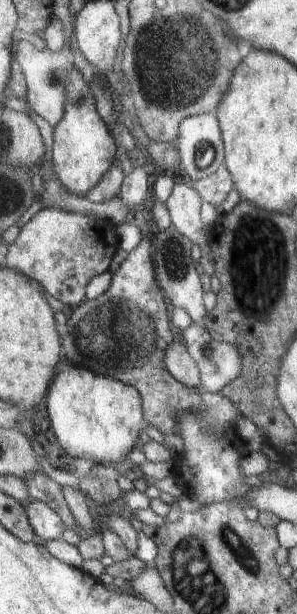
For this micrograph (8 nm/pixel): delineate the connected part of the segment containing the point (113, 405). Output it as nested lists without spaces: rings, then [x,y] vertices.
[[[70,367],[68,371],[59,371],[54,387],[50,388],[48,411],[65,453],[92,459],[96,464],[126,467],[126,455],[130,455],[145,418],[140,396],[133,386],[88,370]]]

